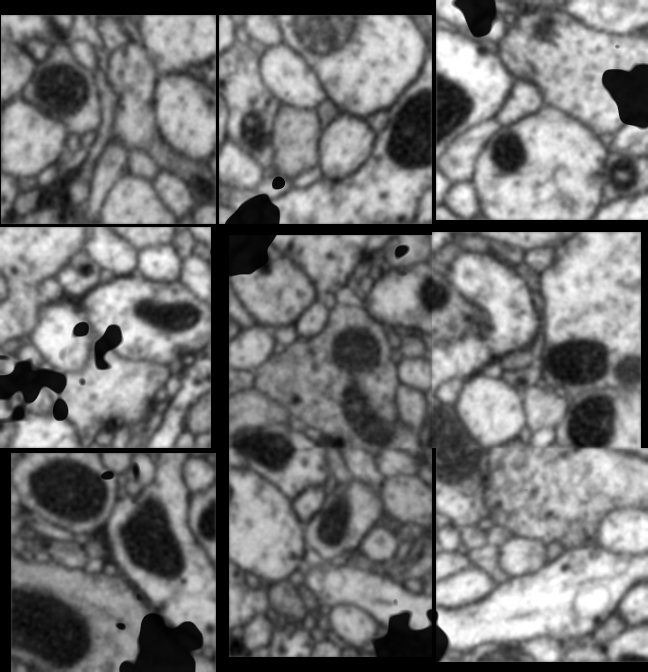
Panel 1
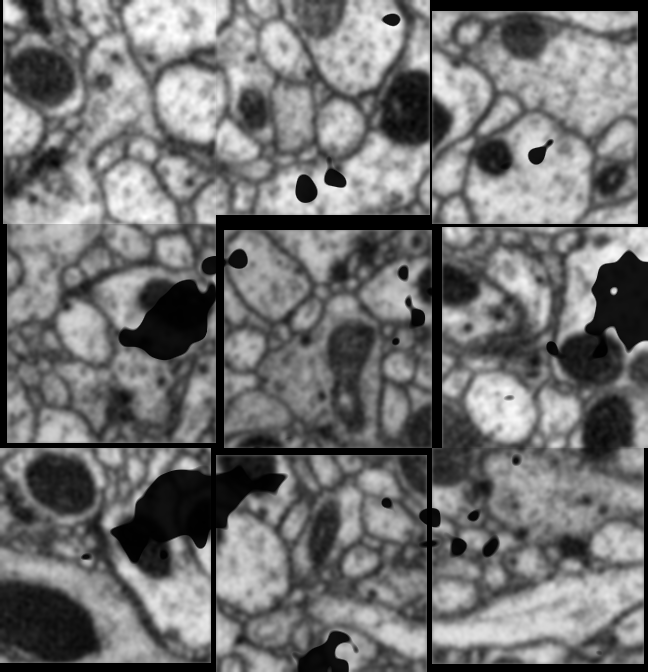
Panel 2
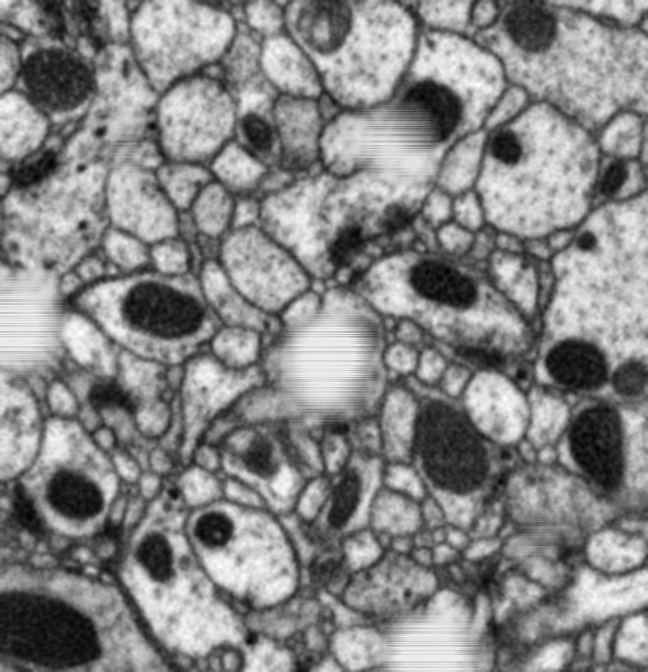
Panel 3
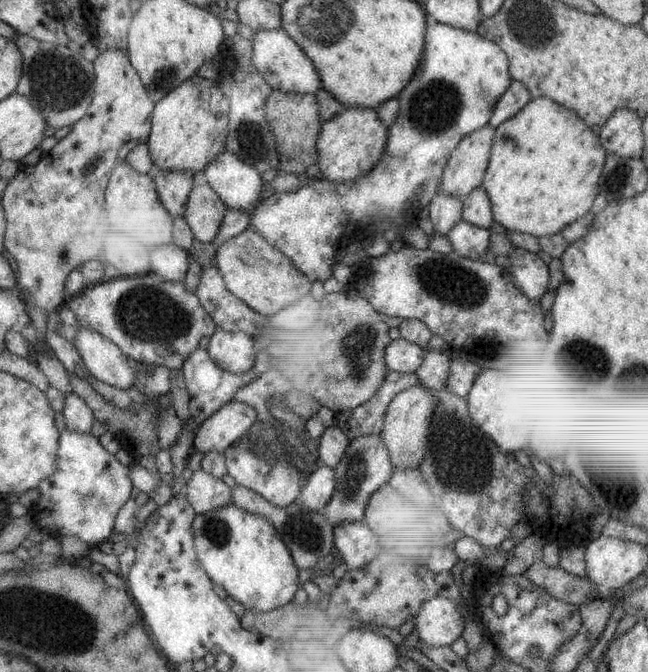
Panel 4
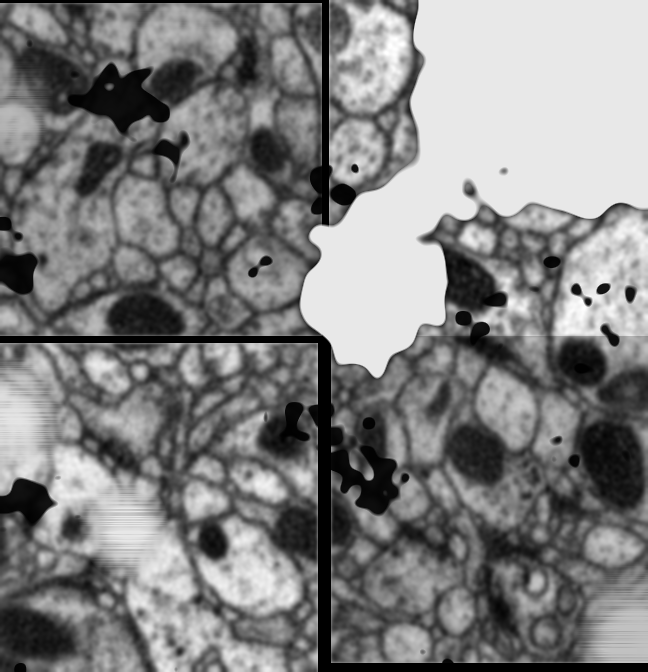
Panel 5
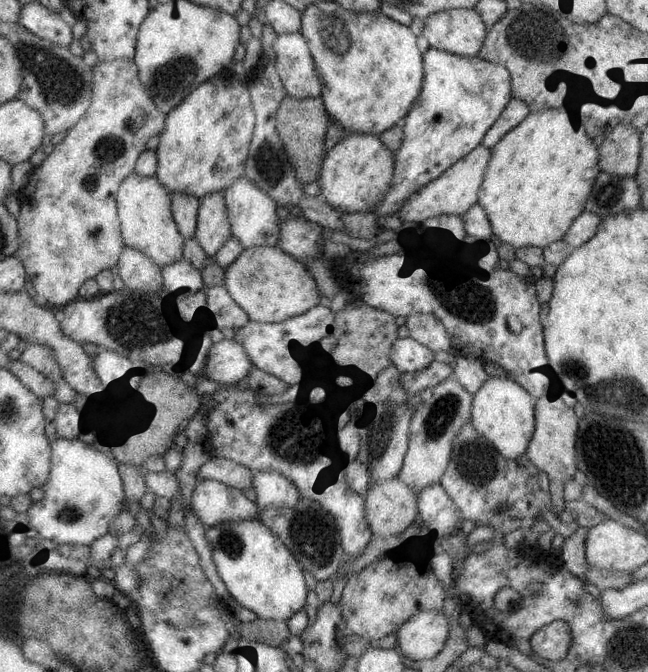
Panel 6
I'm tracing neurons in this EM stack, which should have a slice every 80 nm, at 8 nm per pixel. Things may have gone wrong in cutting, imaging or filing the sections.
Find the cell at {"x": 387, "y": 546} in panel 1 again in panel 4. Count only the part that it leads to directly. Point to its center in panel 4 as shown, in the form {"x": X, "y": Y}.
{"x": 357, "y": 544}

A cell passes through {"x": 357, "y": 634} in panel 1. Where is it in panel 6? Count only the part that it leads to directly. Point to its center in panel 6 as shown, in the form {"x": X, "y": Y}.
{"x": 380, "y": 671}

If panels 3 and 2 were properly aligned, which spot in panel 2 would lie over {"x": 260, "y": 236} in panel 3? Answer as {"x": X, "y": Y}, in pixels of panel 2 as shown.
{"x": 266, "y": 241}

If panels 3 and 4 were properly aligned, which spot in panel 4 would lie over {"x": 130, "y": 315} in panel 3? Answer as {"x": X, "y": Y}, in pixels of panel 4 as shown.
{"x": 130, "y": 316}

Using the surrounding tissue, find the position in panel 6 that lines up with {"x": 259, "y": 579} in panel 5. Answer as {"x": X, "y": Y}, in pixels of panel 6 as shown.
{"x": 270, "y": 581}

